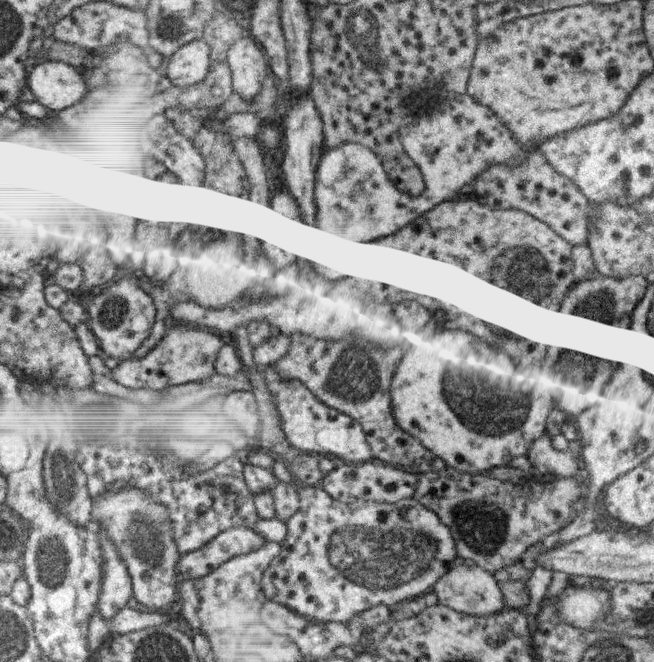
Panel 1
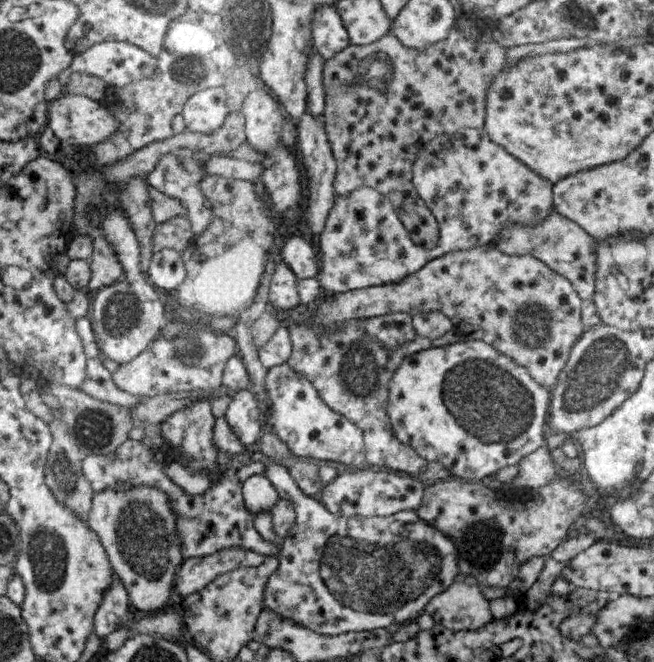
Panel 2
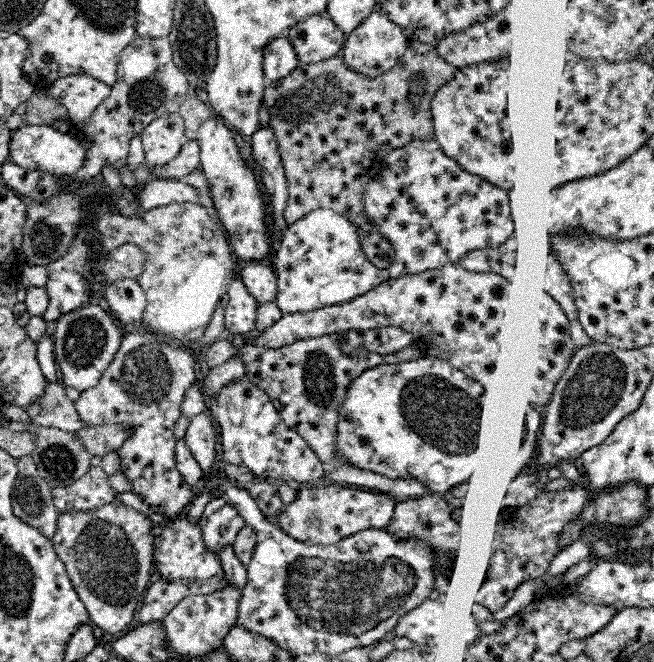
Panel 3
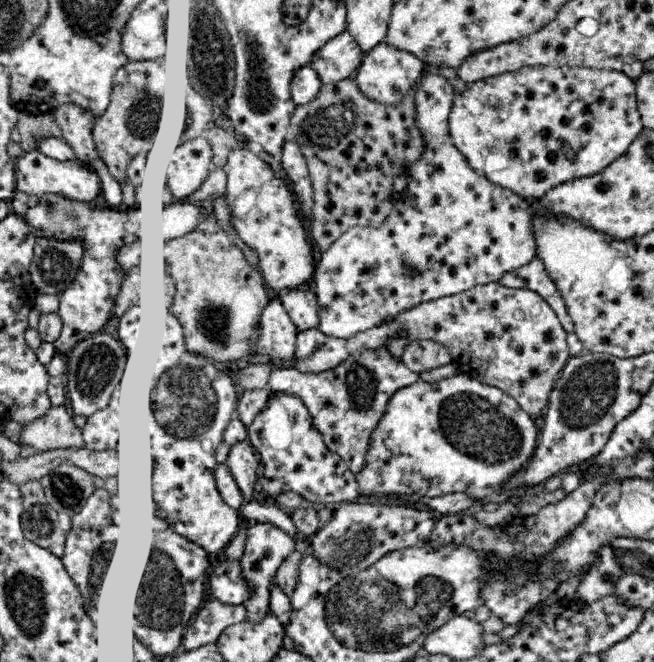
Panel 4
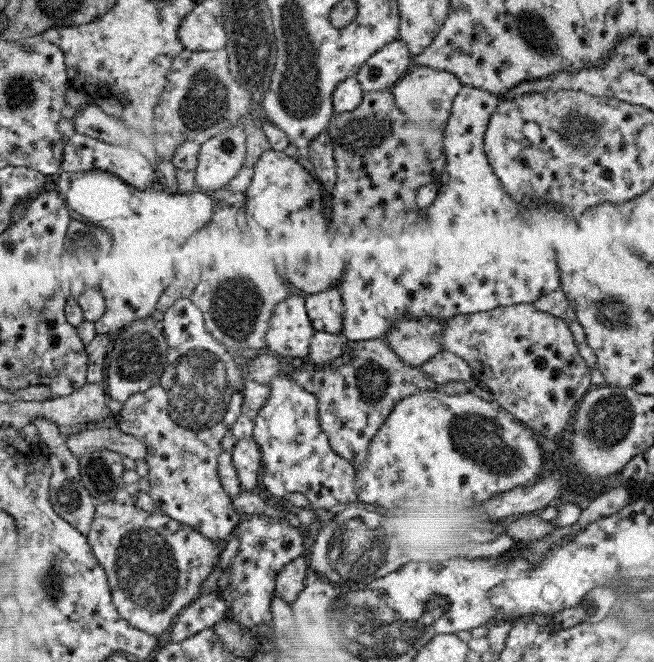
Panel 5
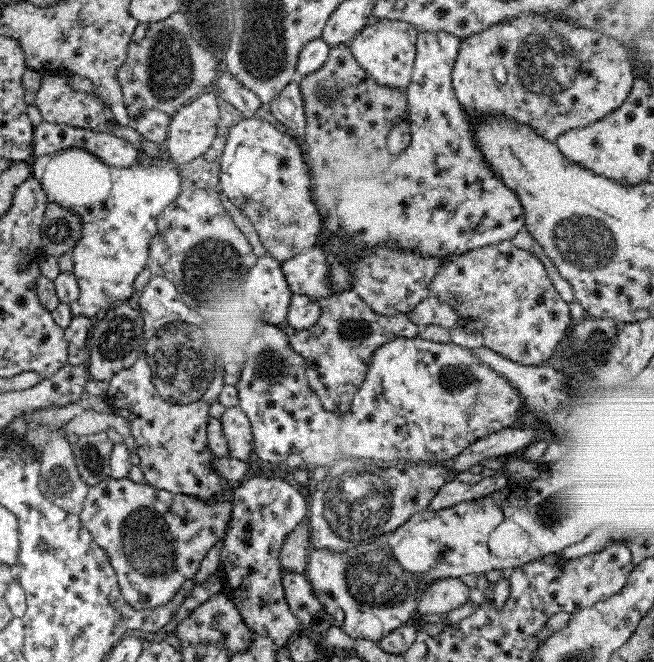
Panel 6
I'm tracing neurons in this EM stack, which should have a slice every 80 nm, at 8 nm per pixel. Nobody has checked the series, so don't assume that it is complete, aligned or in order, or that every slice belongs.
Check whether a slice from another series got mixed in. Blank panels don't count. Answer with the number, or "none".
none

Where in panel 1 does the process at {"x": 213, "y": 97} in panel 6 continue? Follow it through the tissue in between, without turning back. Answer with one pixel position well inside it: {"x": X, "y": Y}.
{"x": 186, "y": 68}

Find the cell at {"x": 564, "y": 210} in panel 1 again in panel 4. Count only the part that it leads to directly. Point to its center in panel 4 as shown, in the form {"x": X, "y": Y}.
{"x": 532, "y": 276}

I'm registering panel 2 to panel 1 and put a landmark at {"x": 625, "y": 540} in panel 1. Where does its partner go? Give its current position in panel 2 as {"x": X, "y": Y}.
{"x": 624, "y": 554}

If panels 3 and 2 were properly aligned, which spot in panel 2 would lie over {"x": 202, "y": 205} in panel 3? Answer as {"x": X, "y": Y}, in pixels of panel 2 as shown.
{"x": 248, "y": 181}

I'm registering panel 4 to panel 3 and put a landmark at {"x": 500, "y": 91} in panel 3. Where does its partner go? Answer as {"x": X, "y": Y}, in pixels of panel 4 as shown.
{"x": 526, "y": 106}

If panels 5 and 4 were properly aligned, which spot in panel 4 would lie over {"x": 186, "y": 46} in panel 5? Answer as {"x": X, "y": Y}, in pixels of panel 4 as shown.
{"x": 126, "y": 56}

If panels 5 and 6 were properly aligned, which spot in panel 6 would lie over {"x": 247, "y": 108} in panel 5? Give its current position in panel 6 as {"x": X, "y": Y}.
{"x": 209, "y": 75}

